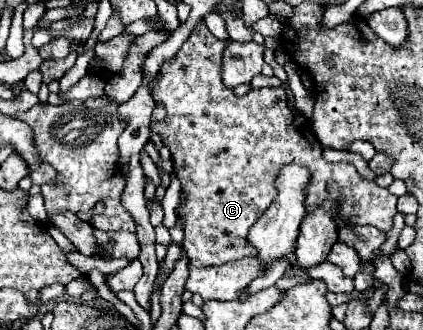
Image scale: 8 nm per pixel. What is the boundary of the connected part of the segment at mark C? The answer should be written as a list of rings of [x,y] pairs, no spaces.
[[[204,20],[196,24],[190,38],[182,44],[178,54],[160,66],[160,78],[152,88],[152,98],[156,104],[162,104],[166,117],[153,123],[153,131],[170,148],[173,160],[173,173],[182,182],[182,192],[186,194],[186,202],[178,210],[178,218],[184,222],[184,242],[182,248],[188,252],[192,266],[220,266],[232,260],[240,260],[246,256],[254,256],[254,246],[246,242],[250,226],[262,216],[264,210],[276,198],[276,176],[278,170],[286,164],[300,164],[312,172],[312,180],[308,186],[306,208],[314,210],[322,200],[338,200],[340,218],[352,220],[354,224],[372,224],[384,232],[392,228],[392,218],[396,210],[396,196],[392,196],[386,188],[380,188],[372,180],[360,178],[358,170],[346,162],[330,164],[322,158],[322,146],[310,130],[310,122],[296,110],[288,108],[284,86],[280,88],[258,88],[250,90],[244,96],[236,96],[232,88],[226,88],[222,82],[222,54],[228,44],[214,38],[206,28]]]

